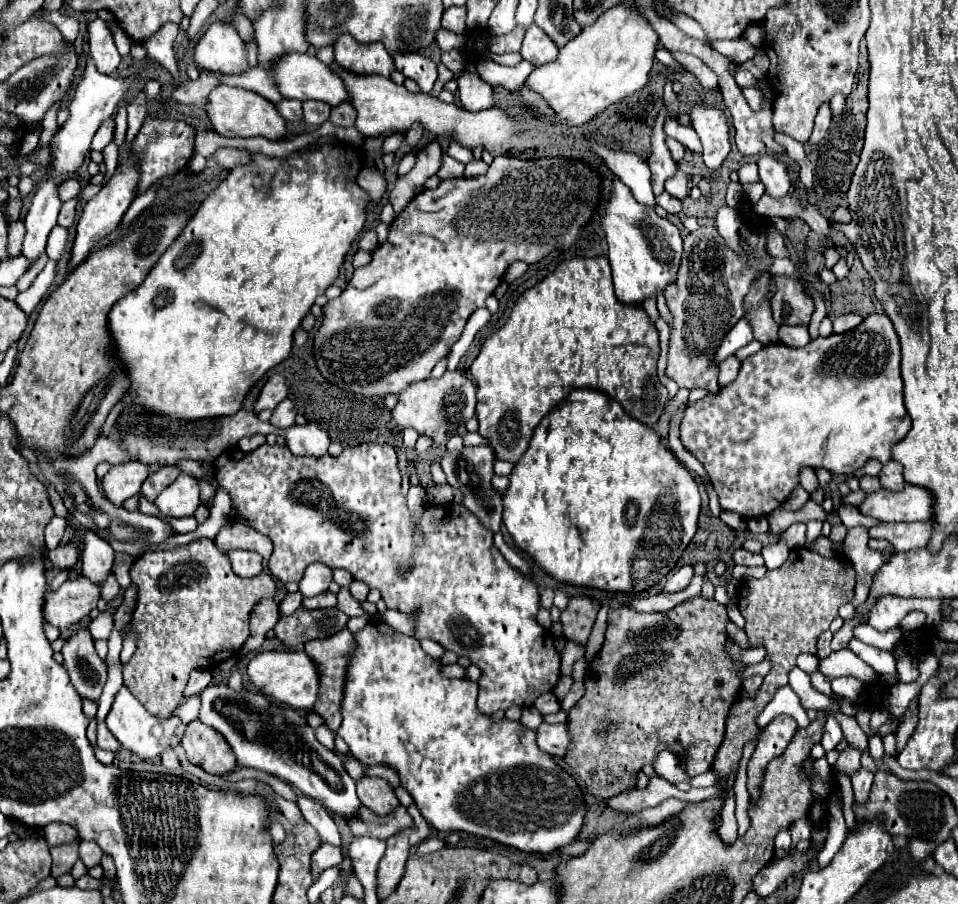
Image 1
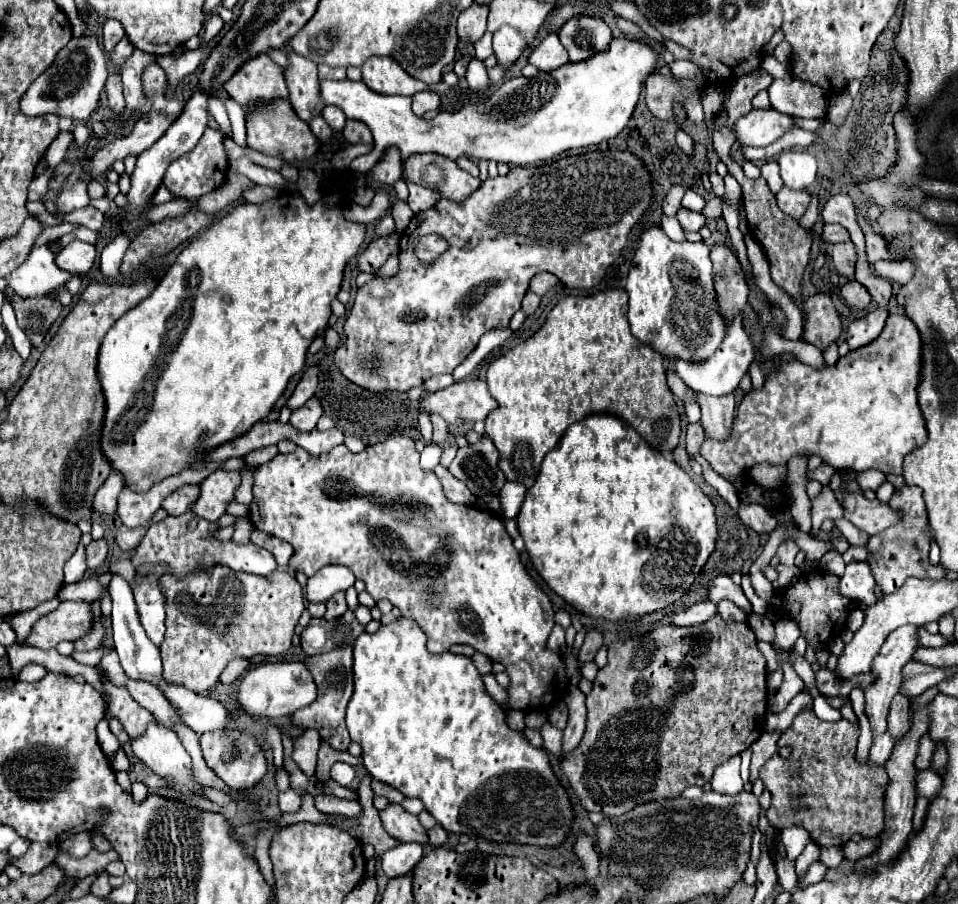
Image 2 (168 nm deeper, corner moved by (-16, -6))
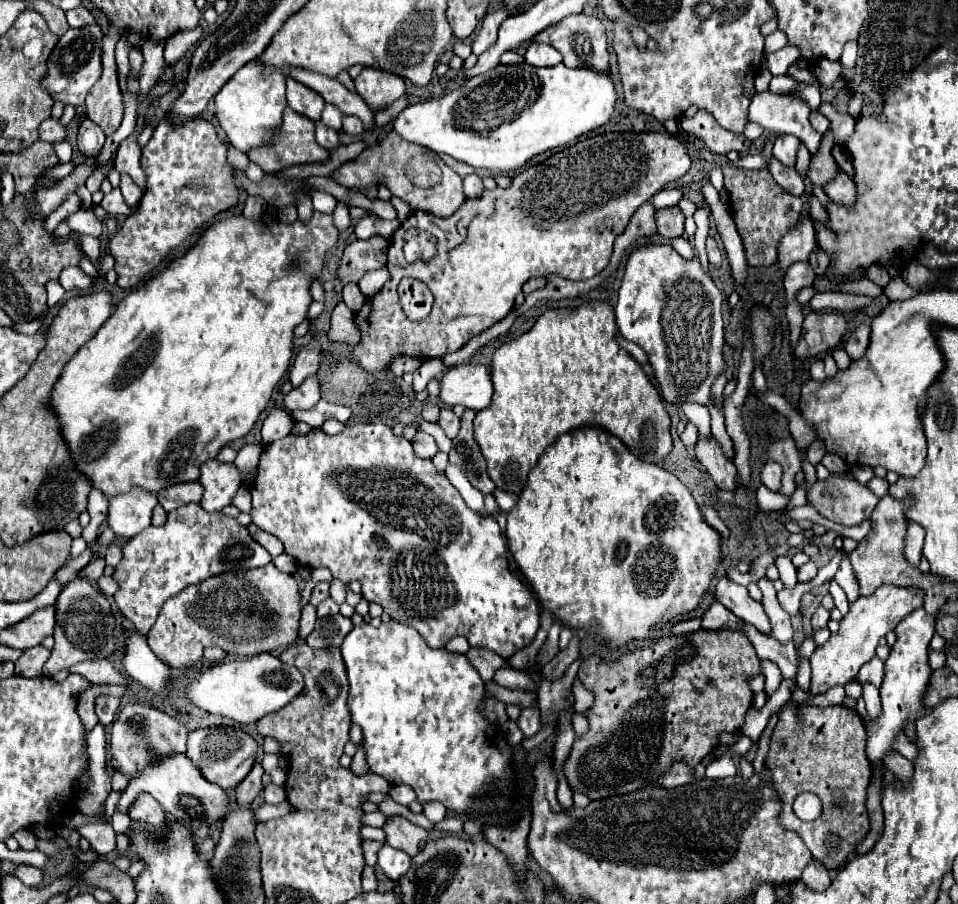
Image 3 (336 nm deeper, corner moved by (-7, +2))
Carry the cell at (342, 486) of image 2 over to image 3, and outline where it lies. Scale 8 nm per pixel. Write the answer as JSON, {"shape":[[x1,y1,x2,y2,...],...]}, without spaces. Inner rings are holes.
{"shape":[[377,422,377,424,353,424,353,426,345,426,345,430,337,436,329,436,323,430,313,430,307,436,289,434,283,440,271,442,263,448,263,454,259,458,257,478,249,486,249,492,253,496,253,508,251,508,253,524,257,524,261,530,277,536,283,542,285,552,289,556,293,556,301,566,309,566,309,568,325,566,325,568,329,568,331,574,335,578,343,580,345,584,351,580,359,580,363,586,361,594,367,602,381,604,383,610,393,620,401,620,401,622,417,628,417,632,425,638,425,642,431,648,443,648,449,638,453,638,457,634,465,634,467,638,471,638,469,646,493,650,503,659,507,659,515,654,515,650,521,650,533,642,535,632,539,630,541,606,535,600,535,596,529,592,529,588,509,570,507,544,505,544,505,538,503,538,503,532,501,532,497,520,493,516,481,516,481,514,475,514,473,510,469,510,465,506,459,490,445,478,445,474,439,474,431,460,417,458,413,454,411,442,407,438,395,436,391,426,381,424,381,422]]}

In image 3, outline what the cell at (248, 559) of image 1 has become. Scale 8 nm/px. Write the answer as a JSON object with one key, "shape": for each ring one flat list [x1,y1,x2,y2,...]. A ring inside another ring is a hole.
{"shape":[[185,504,167,514,163,526,147,526,123,546,123,558,117,564,113,578,119,584,115,604,121,614,135,624,141,634,147,634,155,624,163,602,189,584,199,584,211,574,231,570,251,570,271,562,271,554,259,546,235,518,223,512,205,512,199,504]]}

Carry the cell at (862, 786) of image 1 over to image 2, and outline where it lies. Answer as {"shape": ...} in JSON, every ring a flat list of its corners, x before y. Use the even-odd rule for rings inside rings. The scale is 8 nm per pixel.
{"shape":[[886,730,884,734,880,734,880,736,874,736,872,748,870,748,870,758,872,758,870,762,872,762,874,766,876,766,876,764,886,766,890,754,892,754,892,748,894,748,894,740,892,740,892,736,890,736,888,730]]}

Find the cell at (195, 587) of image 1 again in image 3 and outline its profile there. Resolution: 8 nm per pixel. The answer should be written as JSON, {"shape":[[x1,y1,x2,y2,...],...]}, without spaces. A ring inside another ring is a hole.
{"shape":[[271,562,267,566,253,568,253,570,223,572,211,576,205,580,205,586,193,584,183,588,179,594,171,596,163,604,157,622,147,634,147,642,161,662,165,662,171,668,187,670,203,658,203,650,209,646,217,646,227,654,235,654,235,656,255,656,261,652,273,652,285,648,297,638,299,616,301,616,299,582,295,580,295,576,277,570,275,564]]}

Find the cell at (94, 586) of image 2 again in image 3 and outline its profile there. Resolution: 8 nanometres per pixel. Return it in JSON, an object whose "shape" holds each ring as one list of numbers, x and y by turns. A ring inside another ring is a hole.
{"shape":[[101,576,101,578,97,580,97,586,99,586,99,590,101,590,103,594,107,594,107,596,113,596,115,590,117,590,117,582,115,582,111,576]]}

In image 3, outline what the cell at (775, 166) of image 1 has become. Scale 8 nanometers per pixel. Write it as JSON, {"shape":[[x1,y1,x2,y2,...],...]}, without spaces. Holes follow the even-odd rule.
{"shape":[[785,134,785,136,777,136,775,144,773,144,773,156,787,168,793,168,797,162,797,150,801,146,801,140]]}

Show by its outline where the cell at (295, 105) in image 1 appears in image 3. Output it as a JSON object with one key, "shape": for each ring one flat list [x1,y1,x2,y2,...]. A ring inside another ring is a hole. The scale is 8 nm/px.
{"shape":[[321,120,315,122,315,138,319,142,319,146,323,148,337,148,339,146,339,138,337,138,337,132,327,128]]}

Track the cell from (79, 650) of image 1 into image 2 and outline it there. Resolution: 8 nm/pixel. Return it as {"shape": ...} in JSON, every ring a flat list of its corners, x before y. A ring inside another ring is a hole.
{"shape":[[102,674,102,682,104,682,104,690,110,696,108,714,116,716,124,724,130,740,140,738,146,732,148,724,156,724,156,718,152,718,152,714,148,714,148,710,140,708,138,702,128,694,128,690,124,690,120,686,112,686,104,678,104,674]]}

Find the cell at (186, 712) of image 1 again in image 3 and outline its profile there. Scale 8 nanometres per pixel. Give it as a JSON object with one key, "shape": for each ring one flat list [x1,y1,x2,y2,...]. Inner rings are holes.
{"shape":[[93,658,87,662,79,662,69,668,69,672,85,676,91,684,127,684,129,678,119,672,109,658]]}

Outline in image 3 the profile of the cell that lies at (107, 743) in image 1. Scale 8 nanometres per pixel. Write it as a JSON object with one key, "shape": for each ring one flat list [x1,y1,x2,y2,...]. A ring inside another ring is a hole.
{"shape":[[101,696,101,698,97,698,95,710,97,710,97,716,99,716,99,724,103,724,105,728,111,726,115,722,119,706,121,706,119,698,113,698,113,696]]}

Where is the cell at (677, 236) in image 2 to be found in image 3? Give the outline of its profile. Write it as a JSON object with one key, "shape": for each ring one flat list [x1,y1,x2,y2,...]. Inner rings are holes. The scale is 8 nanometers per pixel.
{"shape":[[677,236,677,238,669,238,671,246,683,256,683,258,693,258,695,252,693,252,693,246,689,244,689,240,685,240,683,236]]}

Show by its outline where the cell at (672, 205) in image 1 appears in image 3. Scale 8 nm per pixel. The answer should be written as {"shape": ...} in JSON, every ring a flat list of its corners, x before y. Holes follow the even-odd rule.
{"shape":[[669,206,669,208,659,208,655,212,655,220,657,220,657,232,665,238,673,238,673,236,681,236,683,234,683,222,685,216,679,210,679,206]]}

